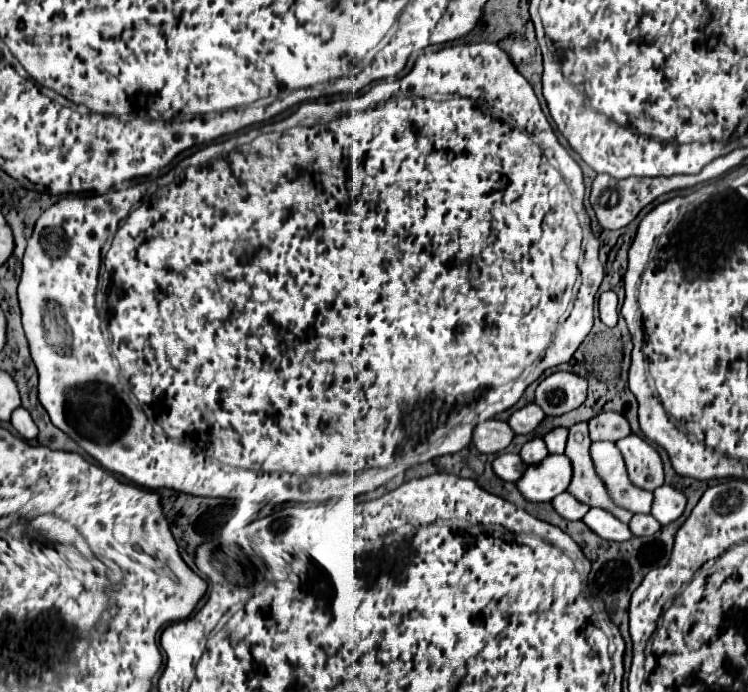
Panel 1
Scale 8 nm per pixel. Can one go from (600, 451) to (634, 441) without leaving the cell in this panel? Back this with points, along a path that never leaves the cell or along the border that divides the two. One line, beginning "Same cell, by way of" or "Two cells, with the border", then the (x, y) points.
Two cells, with the border (616, 443), (617, 448), (619, 448), (623, 455), (631, 482), (635, 486), (643, 488), (643, 490), (653, 492)

